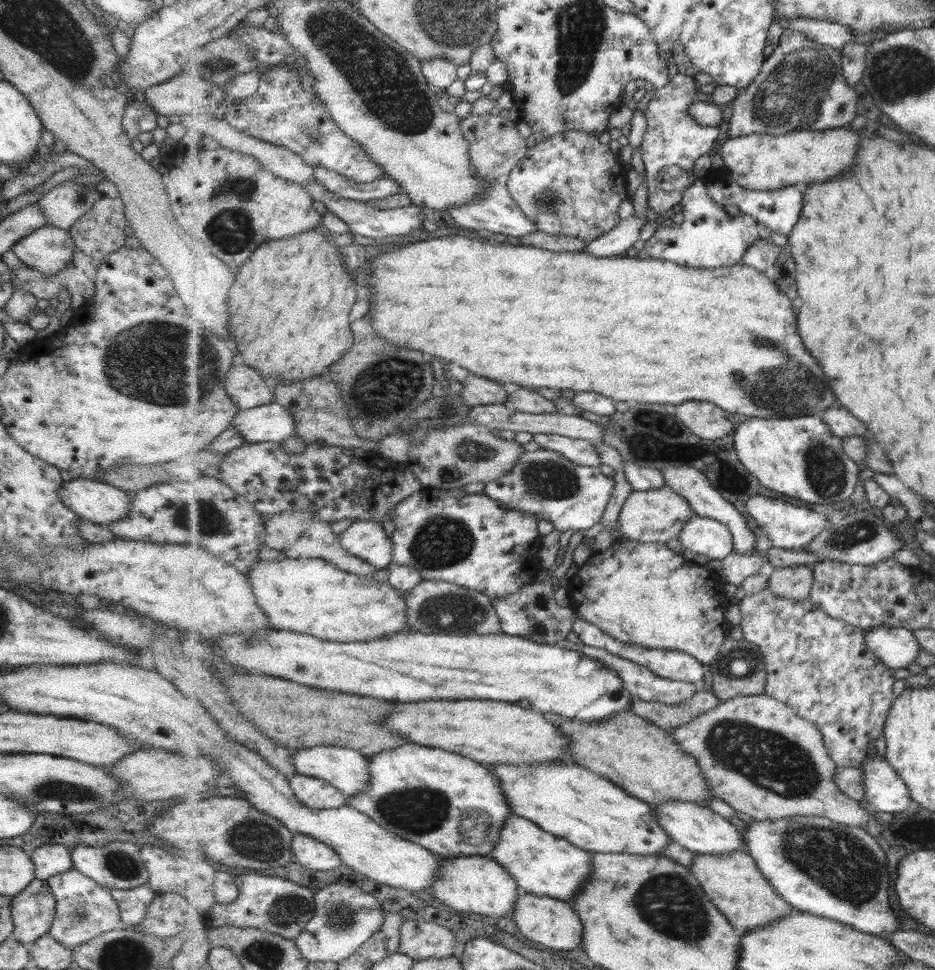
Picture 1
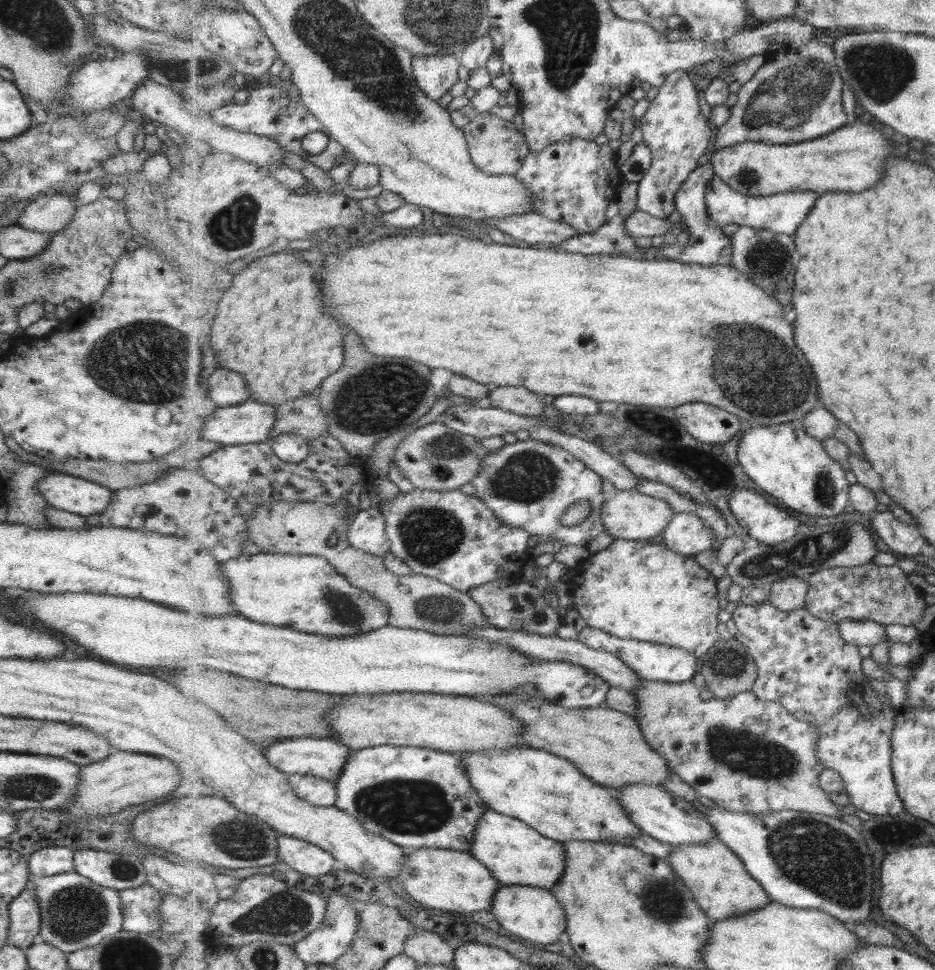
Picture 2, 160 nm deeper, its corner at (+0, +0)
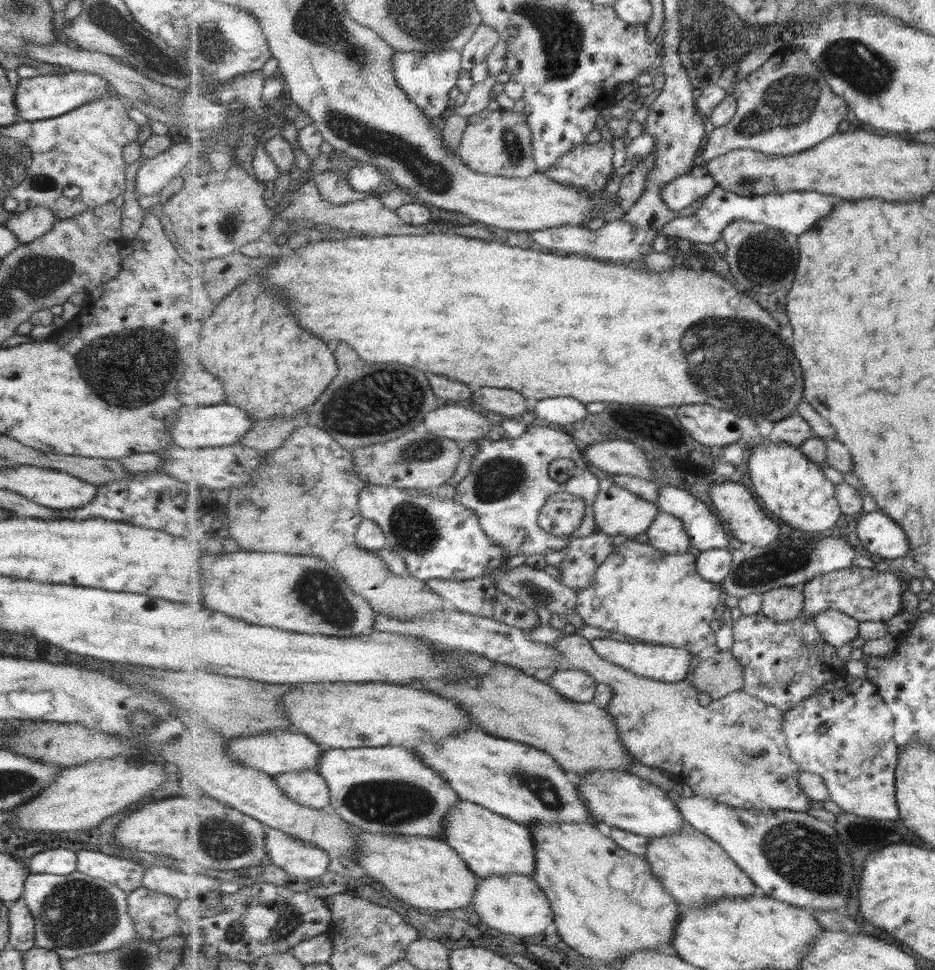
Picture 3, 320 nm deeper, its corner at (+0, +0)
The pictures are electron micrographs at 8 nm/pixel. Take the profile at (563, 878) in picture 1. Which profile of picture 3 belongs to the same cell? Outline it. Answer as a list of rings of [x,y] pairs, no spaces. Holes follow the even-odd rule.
[[[461,799],[444,820],[442,839],[452,846],[481,879],[520,874],[532,877],[536,869],[533,833],[522,823],[505,818],[487,807]]]

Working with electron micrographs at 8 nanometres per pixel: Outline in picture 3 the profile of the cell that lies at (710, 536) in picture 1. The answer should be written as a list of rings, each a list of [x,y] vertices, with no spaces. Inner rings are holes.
[[[662,511],[646,534],[649,544],[670,554],[686,554],[692,546],[683,520]]]

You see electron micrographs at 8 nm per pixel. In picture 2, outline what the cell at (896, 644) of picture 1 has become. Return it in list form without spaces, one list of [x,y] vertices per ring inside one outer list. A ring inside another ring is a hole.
[[[844,620],[839,623],[839,633],[846,644],[873,646],[879,642],[893,644],[885,625],[875,621]]]

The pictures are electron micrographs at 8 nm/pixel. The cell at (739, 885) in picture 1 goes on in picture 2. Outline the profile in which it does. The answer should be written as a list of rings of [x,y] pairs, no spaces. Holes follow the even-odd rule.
[[[717,837],[703,844],[674,845],[666,861],[690,888],[707,916],[715,921],[759,910],[773,902],[758,879],[751,876],[742,858]]]

